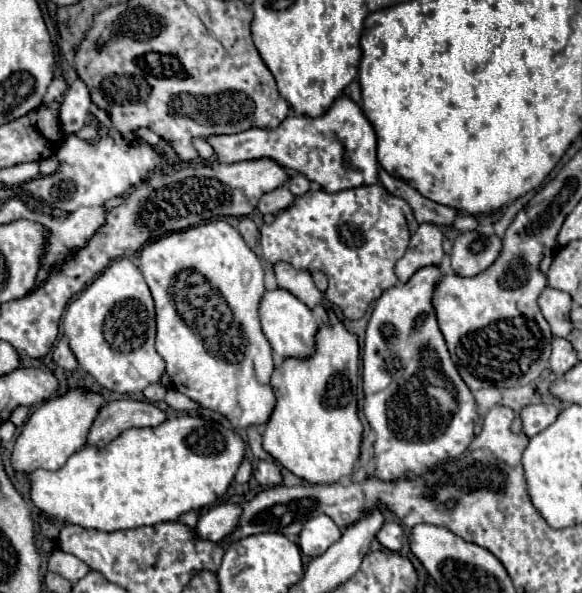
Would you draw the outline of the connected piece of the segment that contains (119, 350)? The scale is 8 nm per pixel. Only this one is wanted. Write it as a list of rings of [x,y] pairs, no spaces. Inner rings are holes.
[[[115,259],[69,303],[63,327],[79,365],[109,391],[139,393],[165,373],[165,361],[155,351],[153,297],[141,271],[129,259]]]

